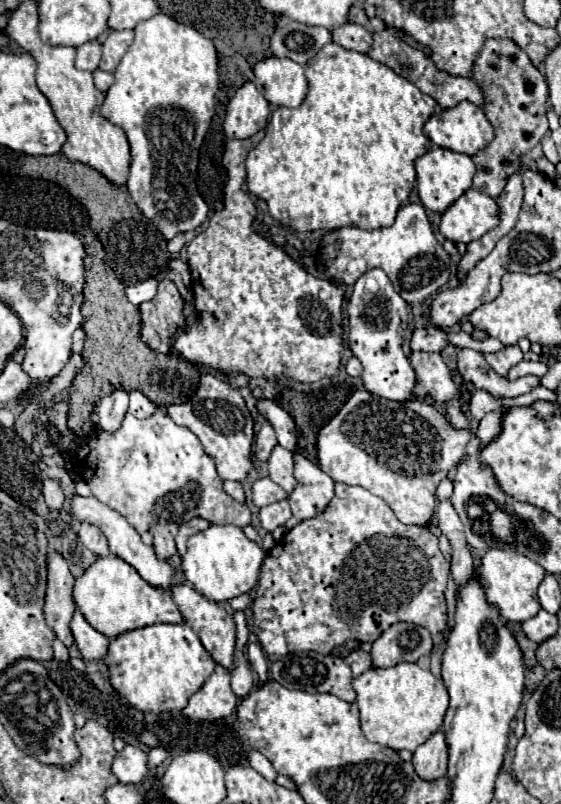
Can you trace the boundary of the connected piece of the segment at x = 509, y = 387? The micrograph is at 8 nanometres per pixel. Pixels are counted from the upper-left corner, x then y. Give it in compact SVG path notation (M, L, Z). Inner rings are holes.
M462 348L458 354L458 372L464 380L472 382L478 390L490 392L494 398L516 398L540 386L540 378L532 374L510 382L508 378L496 374L480 352L468 348Z

